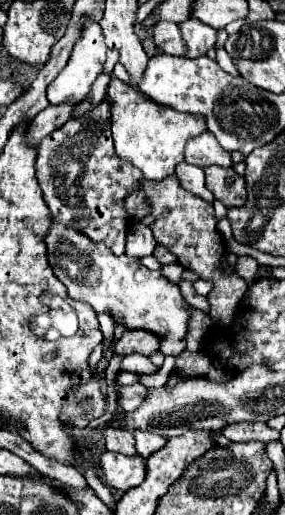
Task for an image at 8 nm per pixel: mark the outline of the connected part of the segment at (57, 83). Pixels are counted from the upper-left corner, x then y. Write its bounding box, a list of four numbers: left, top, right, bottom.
[48,18,108,104]

